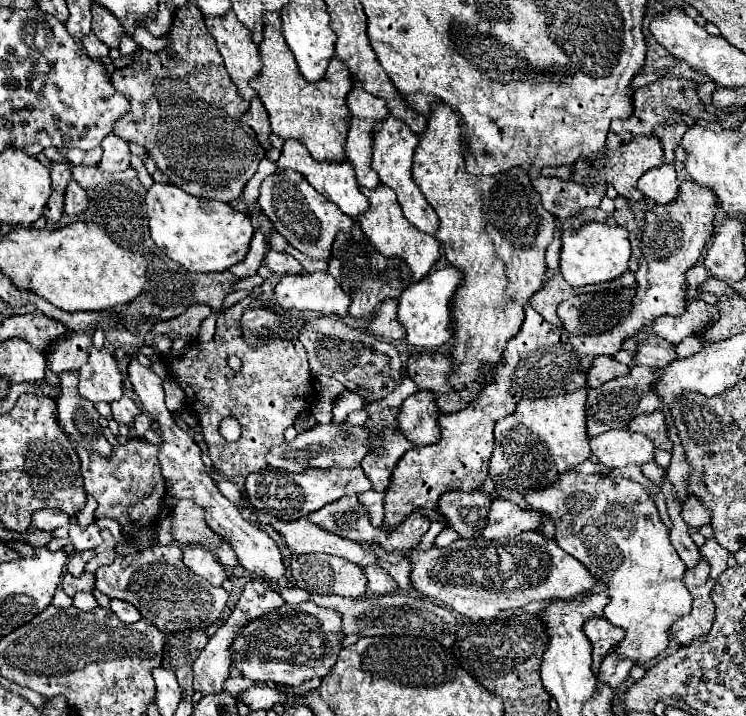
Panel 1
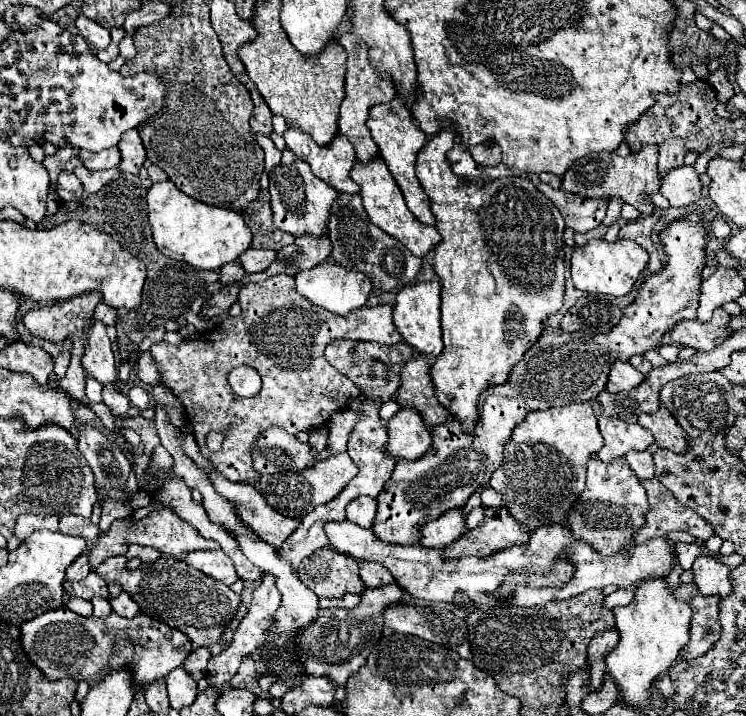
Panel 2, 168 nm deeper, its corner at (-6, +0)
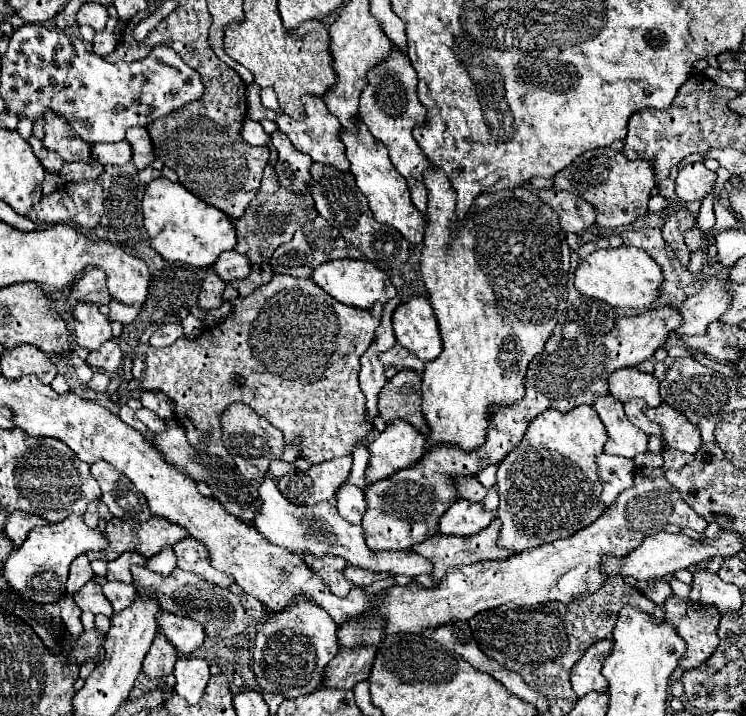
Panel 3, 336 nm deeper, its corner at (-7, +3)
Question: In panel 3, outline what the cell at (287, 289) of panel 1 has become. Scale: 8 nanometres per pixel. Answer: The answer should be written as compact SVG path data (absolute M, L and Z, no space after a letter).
M332 260L314 270L310 276L322 290L326 290L330 296L334 296L338 302L358 308L372 308L376 302L386 304L390 298L396 296L396 288L390 282L388 274L374 266L368 260Z

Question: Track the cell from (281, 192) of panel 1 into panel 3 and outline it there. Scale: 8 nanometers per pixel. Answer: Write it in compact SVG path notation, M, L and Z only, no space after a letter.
M280 130L270 134L270 142L278 150L276 172L278 172L280 184L294 190L296 194L308 194L312 158L308 154L298 152L288 140L288 136L282 134Z

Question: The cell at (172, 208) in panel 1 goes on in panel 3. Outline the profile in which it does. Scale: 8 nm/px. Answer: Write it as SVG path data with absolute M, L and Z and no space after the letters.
M164 176L146 186L142 214L152 248L172 262L184 262L198 268L212 266L224 250L232 250L236 244L236 230L226 214L190 194L180 182L170 182Z

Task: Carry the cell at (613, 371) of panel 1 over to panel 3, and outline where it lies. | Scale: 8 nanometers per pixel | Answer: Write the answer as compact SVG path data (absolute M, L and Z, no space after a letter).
M622 368L618 372L612 372L610 380L610 394L626 404L632 398L644 398L650 408L660 406L660 382L652 374L638 372L636 368Z

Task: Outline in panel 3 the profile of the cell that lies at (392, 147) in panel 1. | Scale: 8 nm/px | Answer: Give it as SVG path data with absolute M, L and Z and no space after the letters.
M392 46L390 56L386 56L386 60L382 60L382 64L370 68L370 72L366 74L366 80L368 82L366 82L366 88L362 90L362 96L360 96L358 116L368 126L370 134L388 148L388 156L390 156L394 168L408 182L414 206L420 212L426 212L426 188L424 188L422 176L432 166L432 162L424 156L424 152L420 150L418 142L412 136L412 130L416 126L424 124L426 108L420 104L418 96L416 96L416 82L418 80L416 80L416 72L410 64L406 50Z

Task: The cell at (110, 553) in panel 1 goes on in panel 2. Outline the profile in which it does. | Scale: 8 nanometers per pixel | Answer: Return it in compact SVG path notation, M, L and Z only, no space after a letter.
M163 507L155 513L151 513L149 517L145 517L143 521L137 521L137 523L133 523L129 517L115 521L111 525L111 529L105 535L101 535L99 541L89 549L91 569L97 569L109 557L125 555L127 547L131 544L151 545L151 547L163 551L163 555L171 555L171 557L177 557L177 555L183 555L183 553L189 553L189 551L197 551L197 549L213 549L213 551L219 549L217 543L201 537L199 531L193 525L185 523L181 517L177 517L175 511L169 511L169 507Z

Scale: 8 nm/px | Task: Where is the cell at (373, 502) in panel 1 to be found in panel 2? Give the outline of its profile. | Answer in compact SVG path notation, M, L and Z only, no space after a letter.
M359 497L347 505L347 519L365 529L371 529L377 511L377 501L373 497Z

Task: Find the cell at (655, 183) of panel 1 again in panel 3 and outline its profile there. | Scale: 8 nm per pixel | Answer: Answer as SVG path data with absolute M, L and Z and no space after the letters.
M694 162L684 166L678 172L676 178L676 196L684 202L692 200L702 200L714 186L716 182L716 172L708 170L704 162Z

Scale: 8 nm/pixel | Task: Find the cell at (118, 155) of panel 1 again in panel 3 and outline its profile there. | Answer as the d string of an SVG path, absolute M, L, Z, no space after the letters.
M140 126L128 128L126 140L132 144L132 162L138 170L146 168L148 164L152 164L156 160L152 140L150 140L150 134L146 128L140 128Z

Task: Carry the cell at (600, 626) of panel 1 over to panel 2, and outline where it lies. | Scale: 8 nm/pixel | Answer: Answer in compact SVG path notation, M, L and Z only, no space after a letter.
M615 629L609 631L601 631L597 633L587 649L587 661L589 661L589 691L595 691L597 687L601 687L603 683L603 675L605 675L605 657L609 655L609 651L617 645L619 633Z

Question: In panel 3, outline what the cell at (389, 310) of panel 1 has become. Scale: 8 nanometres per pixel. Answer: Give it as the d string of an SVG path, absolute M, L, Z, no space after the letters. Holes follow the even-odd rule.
M274 274L268 284L262 284L246 298L232 300L232 314L216 328L202 332L202 336L188 340L180 336L166 348L146 350L146 368L142 386L146 390L160 390L174 402L174 416L186 428L190 446L198 452L224 458L230 466L230 454L222 444L220 416L232 402L248 404L256 414L264 416L274 428L278 428L286 444L300 438L298 456L310 464L320 464L338 456L350 456L350 448L368 436L372 424L366 424L366 398L358 384L360 356L374 340L374 330L382 318L382 304L370 310L346 306L326 294L310 278L294 278L288 274ZM242 376L246 382L242 388L232 384L232 378ZM210 434L208 444L202 444L202 436Z

